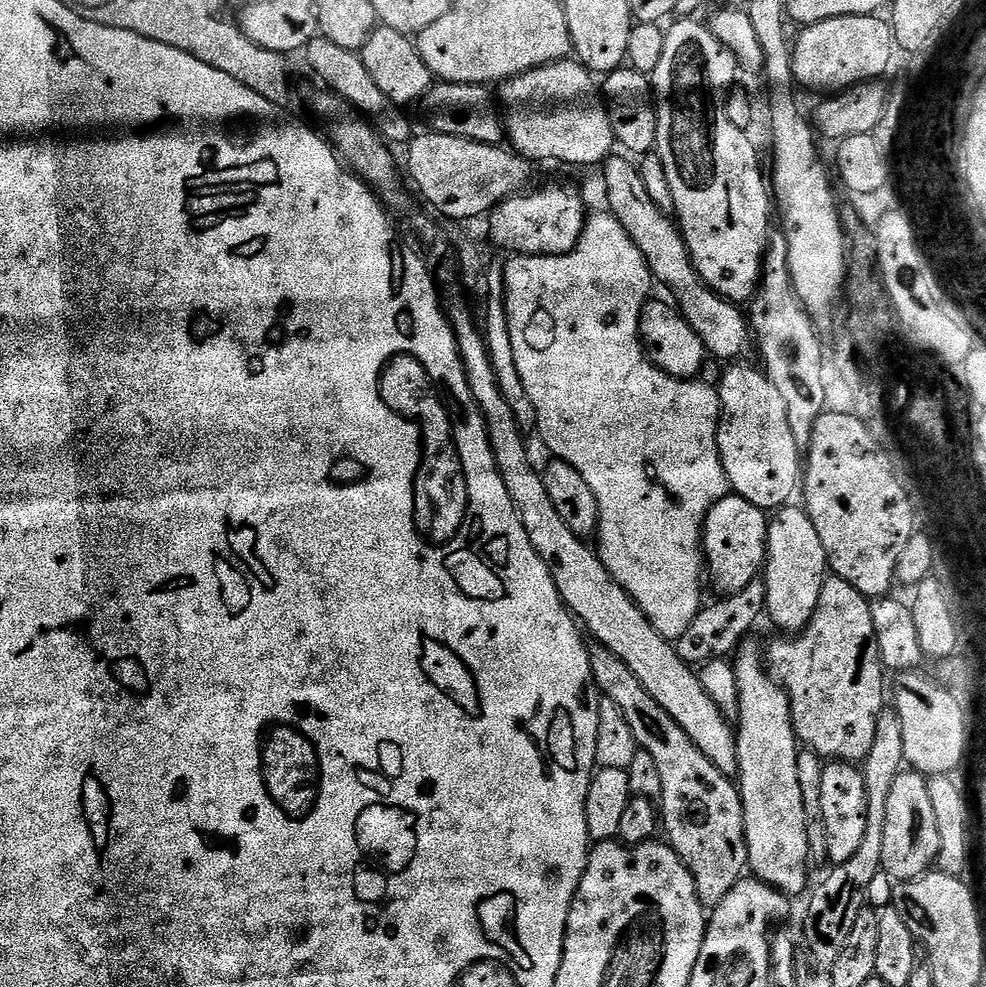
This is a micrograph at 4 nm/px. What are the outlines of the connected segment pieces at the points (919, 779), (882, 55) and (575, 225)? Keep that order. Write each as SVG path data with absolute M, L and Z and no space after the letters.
M901 771L890 786L890 799L886 801L886 835L882 845L882 870L894 882L916 880L929 871L940 859L938 818L934 818L934 805L930 802L928 780L919 772Z
M880 16L830 18L830 22L818 22L803 29L799 34L801 36L797 40L795 37L792 44L792 69L796 75L797 85L801 89L813 88L816 92L828 92L824 94L839 94L856 84L864 83L865 80L883 77L883 72L892 60L892 52L894 53L891 23Z
M548 184L537 192L508 197L487 217L488 232L492 240L508 254L517 256L561 256L573 252L584 232L584 200L576 188L568 184Z

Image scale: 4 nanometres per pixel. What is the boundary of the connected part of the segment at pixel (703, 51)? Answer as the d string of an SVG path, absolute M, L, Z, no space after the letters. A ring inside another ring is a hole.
M680 18L675 21L677 24L672 29L669 27L665 31L662 58L658 61L658 66L650 73L656 106L656 147L654 151L662 158L662 166L670 182L670 194L674 194L674 206L676 207L674 216L678 221L680 235L684 238L684 245L688 248L688 253L692 255L694 270L700 275L705 286L711 288L717 296L737 306L744 306L755 296L756 289L760 286L760 277L764 274L764 254L768 250L770 239L768 219L774 216L774 200L770 195L770 184L766 179L765 169L764 172L760 169L760 156L756 153L751 138L748 137L749 133L743 128L734 126L734 122L730 122L728 94L737 87L736 72L738 73L734 54L729 48L722 46L722 42L718 42L718 38L707 23L699 24L698 21L699 19L696 18Z

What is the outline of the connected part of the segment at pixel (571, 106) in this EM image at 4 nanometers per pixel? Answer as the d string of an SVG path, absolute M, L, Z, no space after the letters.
M569 58L541 68L531 68L520 76L503 81L499 85L498 100L506 113L506 140L511 151L533 162L557 160L560 164L603 165L613 155L617 142L605 97L598 84L592 80L595 80L593 73L583 64Z

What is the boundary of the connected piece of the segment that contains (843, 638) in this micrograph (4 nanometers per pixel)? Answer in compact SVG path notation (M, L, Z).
M829 575L828 581L824 583L822 598L814 610L814 618L804 627L803 632L793 635L791 638L780 638L776 640L769 648L766 648L766 667L768 673L777 684L782 685L790 698L792 707L792 721L796 731L796 739L805 749L818 753L828 762L863 762L870 754L874 746L874 736L878 734L878 720L881 712L885 711L884 704L884 675L886 669L883 662L880 661L880 651L878 650L878 638L874 634L874 618L872 617L872 606L869 597L863 596L850 582L846 582L841 576Z

